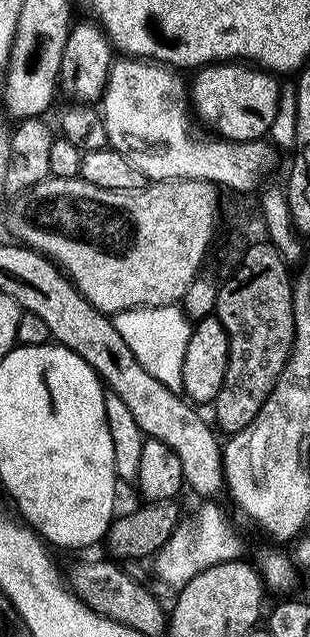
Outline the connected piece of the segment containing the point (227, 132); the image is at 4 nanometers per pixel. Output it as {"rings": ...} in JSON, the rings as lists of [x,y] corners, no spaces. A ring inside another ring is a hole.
{"rings":[[[228,61],[200,67],[194,75],[195,80],[191,79],[189,83],[190,106],[198,122],[207,126],[204,128],[210,129],[220,139],[233,142],[262,139],[270,132],[281,94],[281,86],[275,80],[278,78],[272,72]]]}

